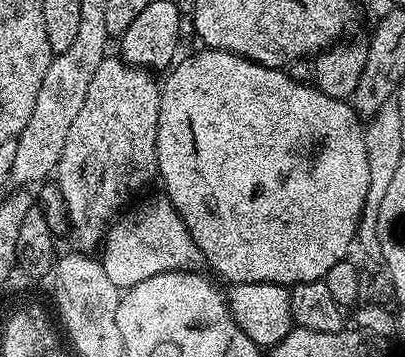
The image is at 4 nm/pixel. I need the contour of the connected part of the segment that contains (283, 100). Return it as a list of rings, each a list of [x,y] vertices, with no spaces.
[[[200,50],[187,56],[185,60],[182,58],[174,62],[165,83],[163,79],[160,84],[157,169],[159,179],[165,182],[164,194],[175,205],[179,217],[183,217],[189,236],[195,241],[195,245],[199,245],[205,263],[213,266],[223,278],[229,279],[230,284],[278,283],[281,287],[291,288],[296,283],[324,280],[327,269],[348,256],[345,254],[348,253],[349,246],[353,243],[353,234],[361,223],[361,210],[367,198],[369,181],[363,120],[346,100],[327,97],[327,93],[323,93],[318,87],[295,81],[284,70],[252,63],[242,55],[233,55],[229,51]]]

